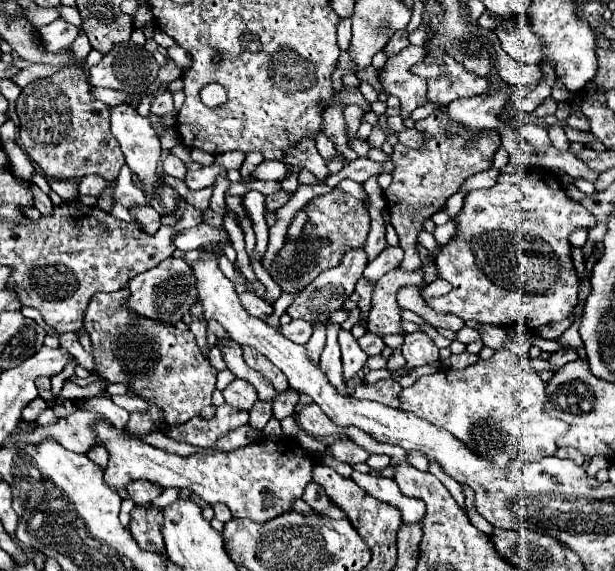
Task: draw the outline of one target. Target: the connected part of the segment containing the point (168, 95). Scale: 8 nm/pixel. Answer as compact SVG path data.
M171 91L159 93L151 103L151 113L157 117L161 117L165 113L173 113L173 93Z

